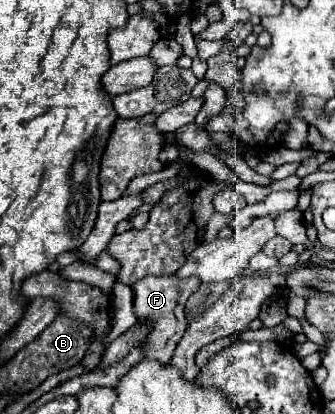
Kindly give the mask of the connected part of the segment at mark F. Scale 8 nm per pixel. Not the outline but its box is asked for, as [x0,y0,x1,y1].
[132,274,198,364]

